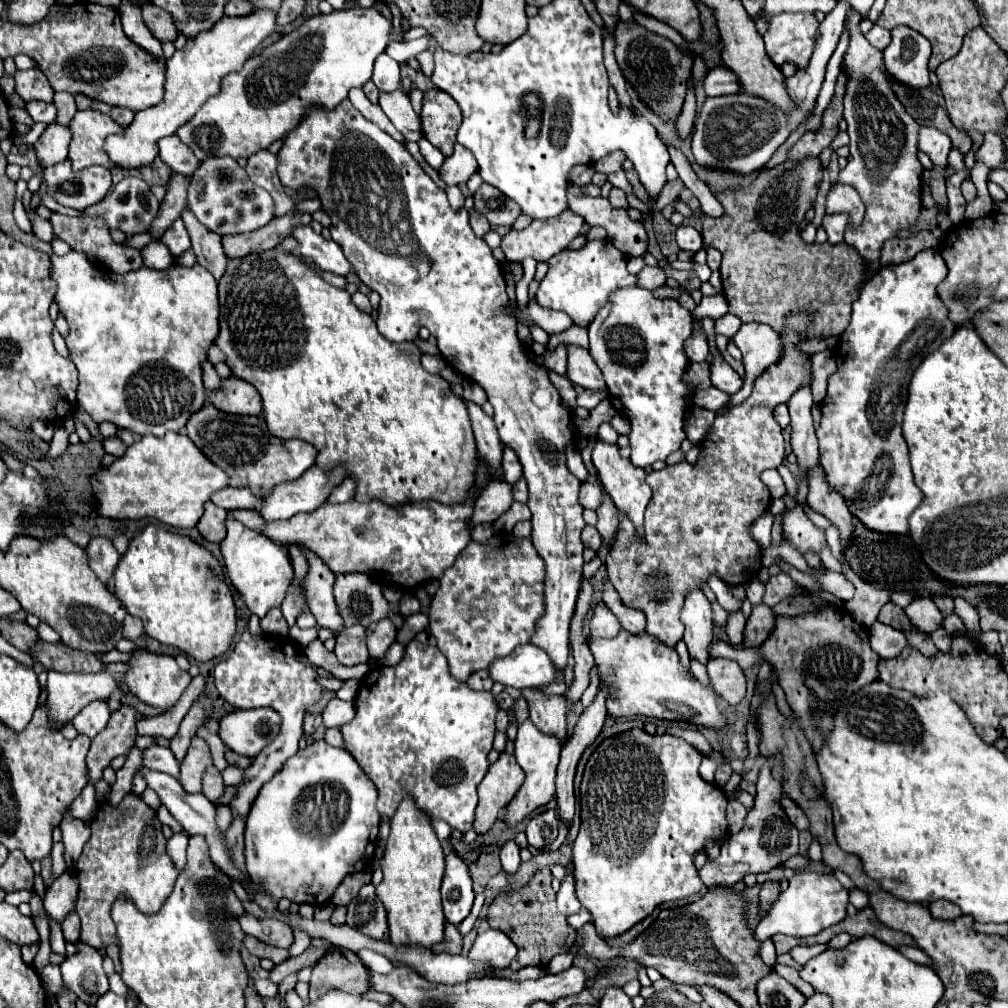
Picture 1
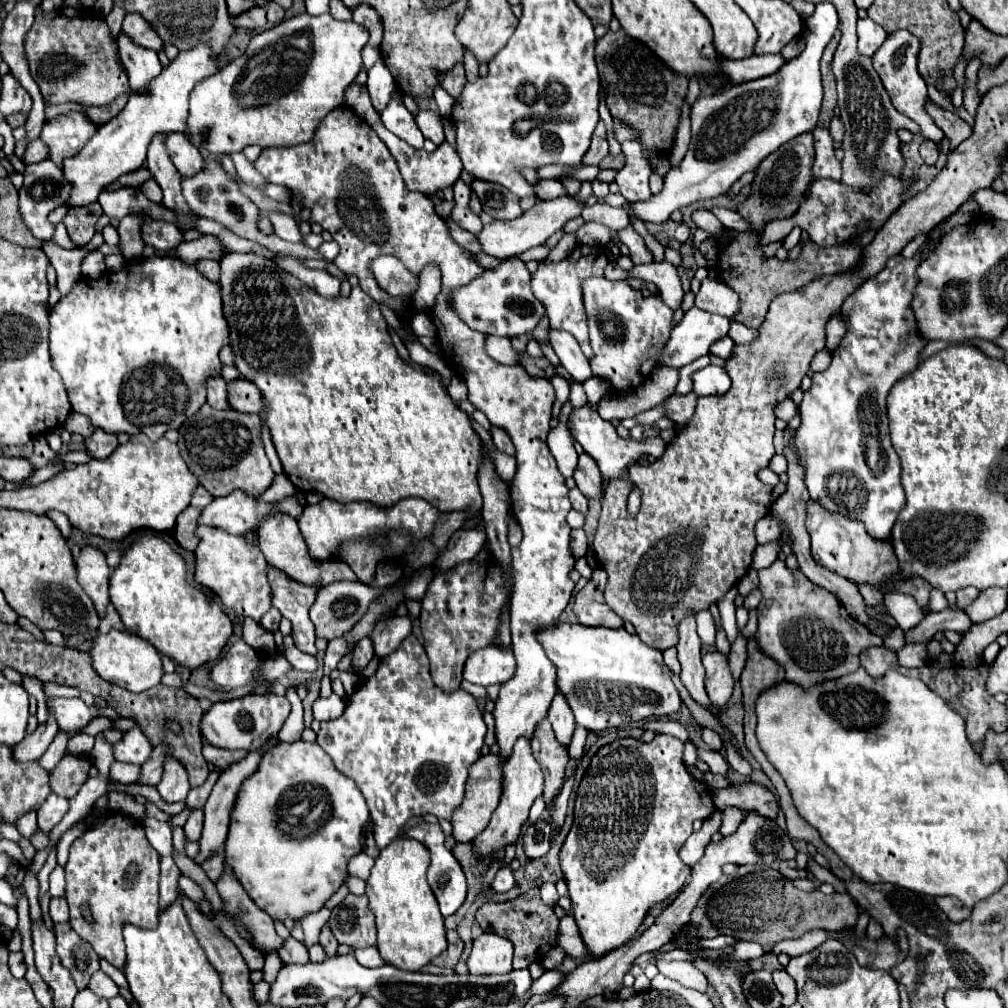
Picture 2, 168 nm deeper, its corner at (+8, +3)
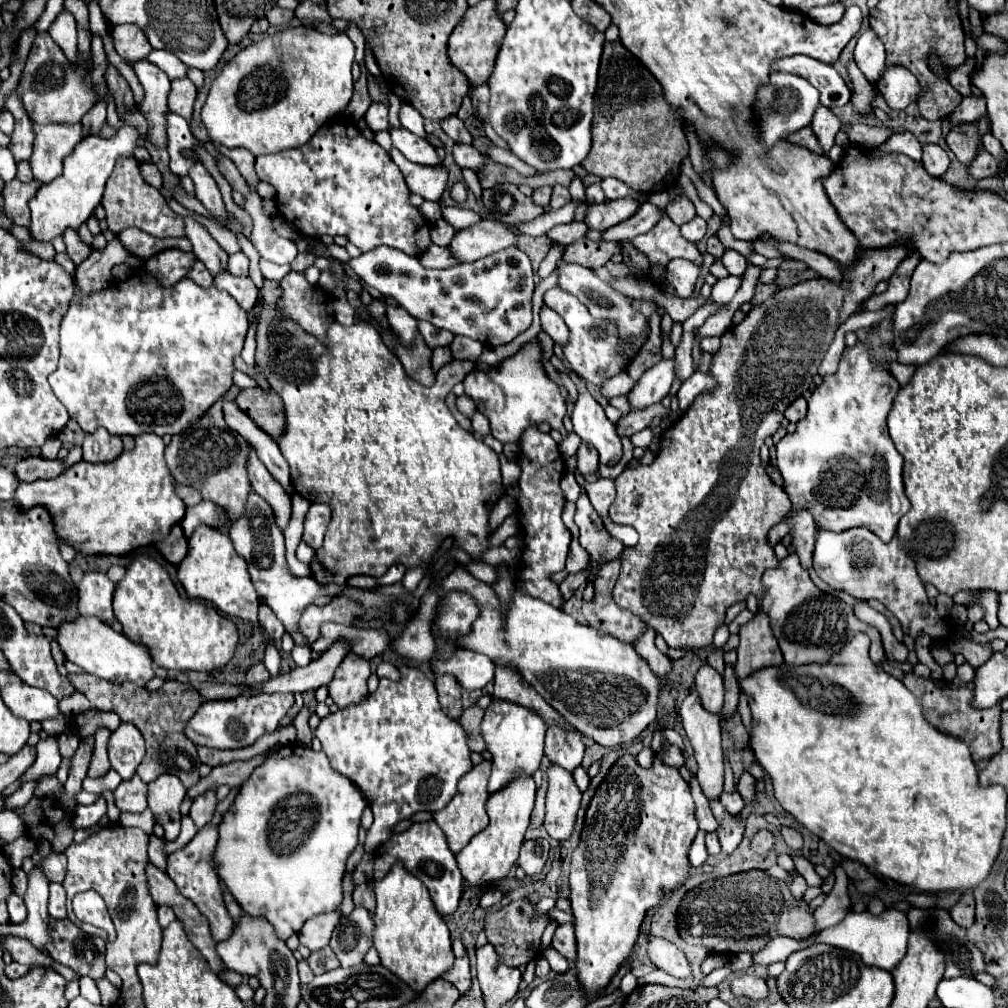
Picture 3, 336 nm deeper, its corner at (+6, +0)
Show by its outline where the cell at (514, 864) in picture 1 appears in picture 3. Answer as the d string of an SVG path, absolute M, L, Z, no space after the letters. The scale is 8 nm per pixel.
M486 891L486 893L480 897L480 907L482 907L482 909L490 909L490 907L494 907L496 903L500 903L500 899L502 899L502 893L500 893L500 891Z

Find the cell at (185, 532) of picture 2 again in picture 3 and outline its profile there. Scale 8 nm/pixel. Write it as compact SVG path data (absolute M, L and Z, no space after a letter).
M174 525L168 533L168 537L162 539L162 543L156 543L156 549L162 553L162 557L174 565L178 565L186 553L188 553L188 539L182 535L182 527Z

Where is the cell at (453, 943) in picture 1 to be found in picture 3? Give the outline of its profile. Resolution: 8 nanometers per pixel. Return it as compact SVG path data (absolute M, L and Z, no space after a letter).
M454 939L452 941L452 949L454 949L454 955L456 955L456 961L454 961L454 969L450 969L444 979L454 983L456 989L460 991L460 995L466 995L472 987L472 977L470 977L470 965L468 965L468 955L466 955L466 949L462 947L460 939Z

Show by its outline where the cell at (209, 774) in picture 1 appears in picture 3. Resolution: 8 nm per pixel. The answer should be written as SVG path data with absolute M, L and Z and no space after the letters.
M70 675L72 685L88 697L92 707L100 711L114 711L120 715L122 721L128 721L140 729L146 739L146 755L138 765L136 773L142 781L150 783L162 773L170 773L180 777L184 787L192 787L200 781L200 761L196 753L196 745L184 735L184 727L188 719L198 711L202 705L200 693L190 683L180 681L164 681L158 691L146 691L138 685L110 685L110 681L102 681L100 677L84 675Z

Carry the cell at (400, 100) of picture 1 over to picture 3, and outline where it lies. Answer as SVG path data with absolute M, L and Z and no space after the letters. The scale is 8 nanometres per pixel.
M392 127L390 135L392 135L394 147L398 147L400 153L404 157L408 157L412 163L430 165L430 167L442 165L442 159L436 155L436 149L426 139L416 137L414 133L410 133L404 127Z

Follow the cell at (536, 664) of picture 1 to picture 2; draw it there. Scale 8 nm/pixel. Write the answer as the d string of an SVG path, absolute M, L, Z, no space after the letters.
M492 644L474 652L472 658L468 658L464 666L464 678L480 686L504 684L514 674L516 674L514 652L510 648L504 650L498 644Z

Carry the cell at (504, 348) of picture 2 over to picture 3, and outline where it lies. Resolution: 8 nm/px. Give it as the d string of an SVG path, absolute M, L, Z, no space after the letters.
M454 337L450 349L454 359L478 359L482 353L482 343L468 337Z

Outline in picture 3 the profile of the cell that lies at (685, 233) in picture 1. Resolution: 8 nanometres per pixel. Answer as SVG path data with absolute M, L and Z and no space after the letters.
M694 217L686 225L682 225L682 237L688 241L700 241L706 235L706 221L702 217Z

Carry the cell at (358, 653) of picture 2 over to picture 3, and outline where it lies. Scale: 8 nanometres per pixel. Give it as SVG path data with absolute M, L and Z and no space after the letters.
M348 655L336 669L336 675L328 685L328 695L338 707L358 705L368 697L368 687L366 687L368 677L370 677L368 659Z

